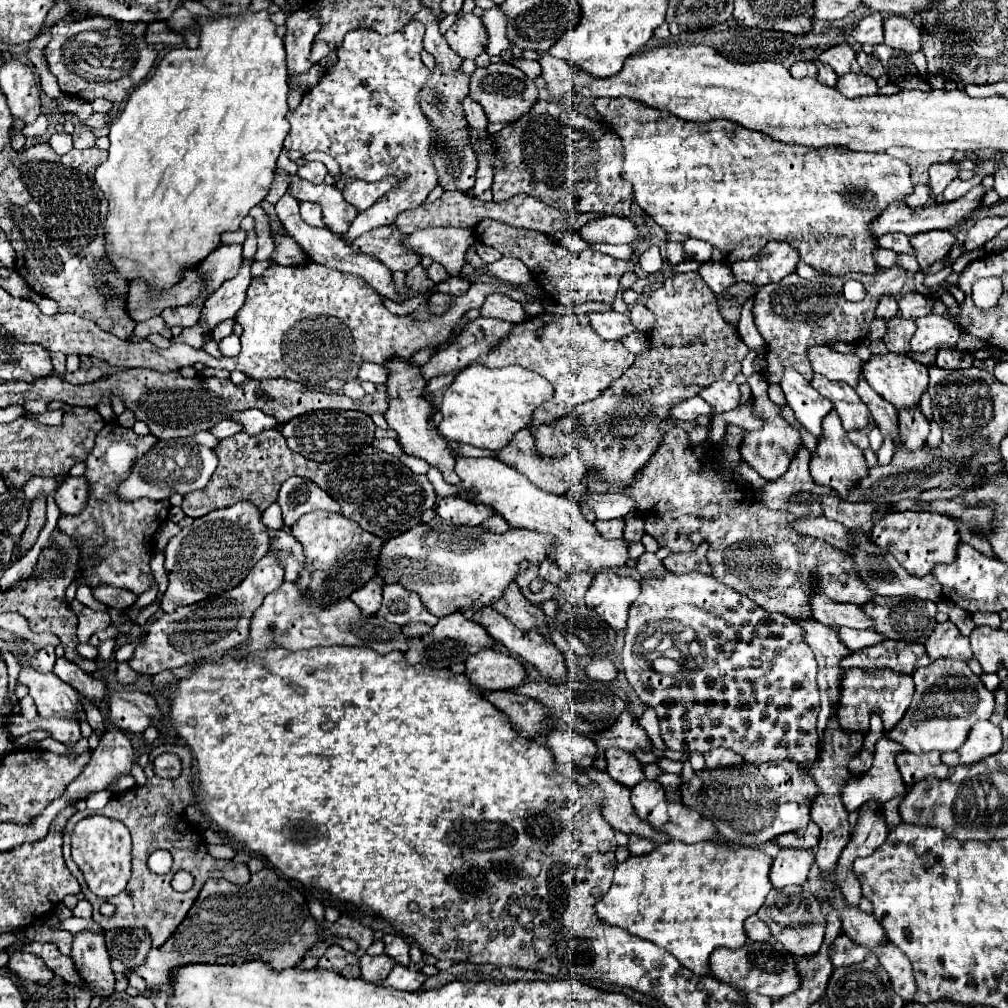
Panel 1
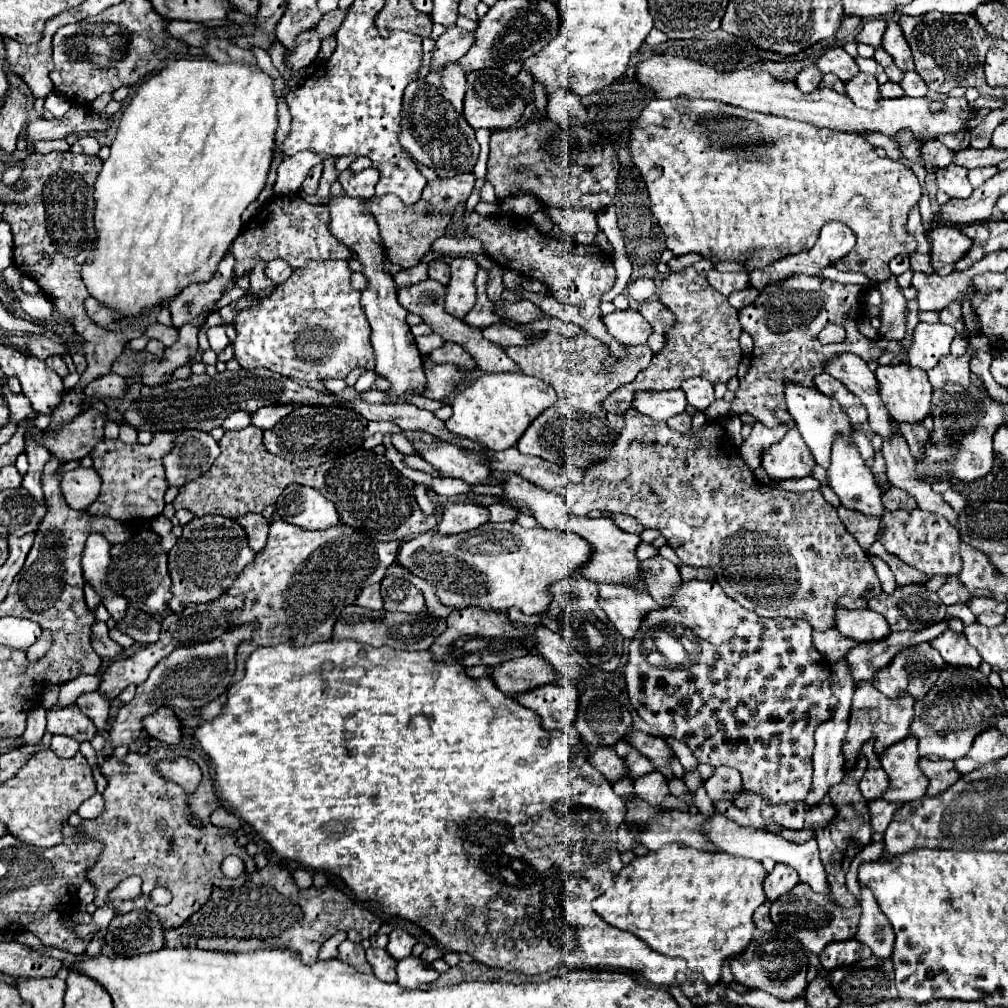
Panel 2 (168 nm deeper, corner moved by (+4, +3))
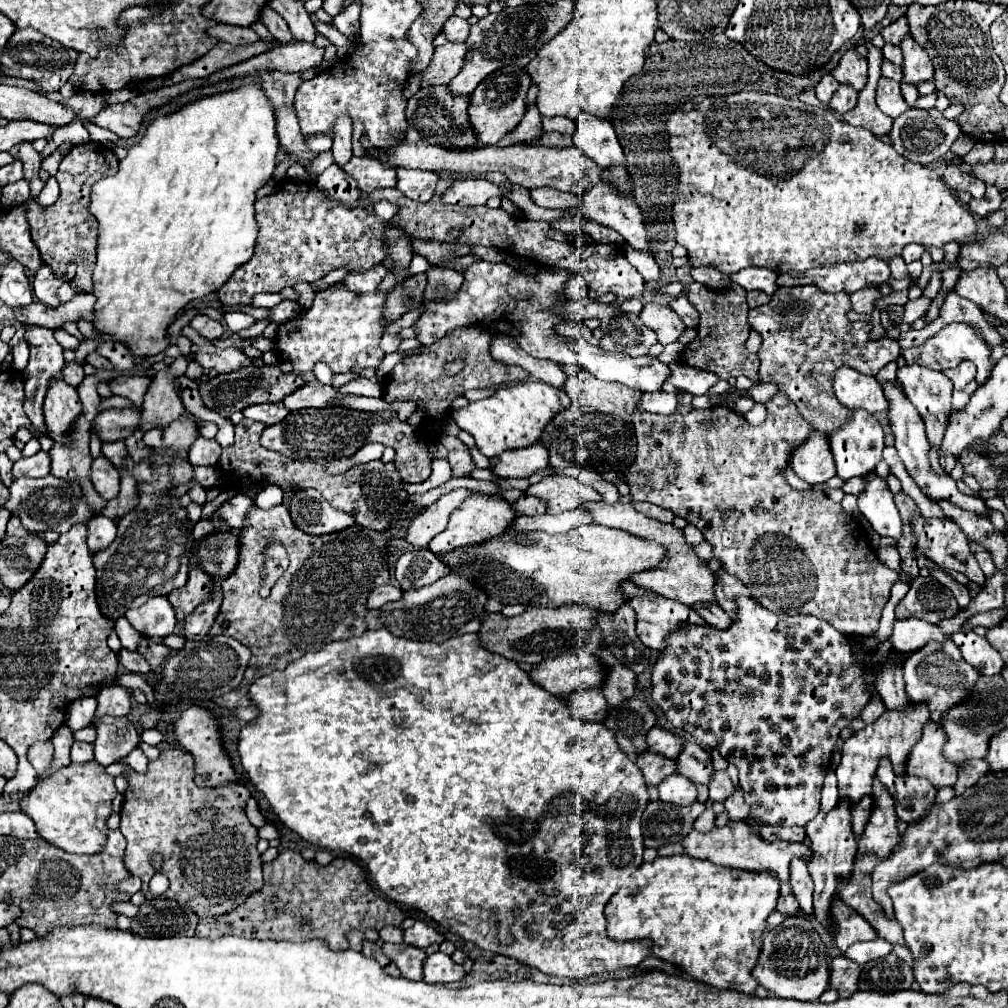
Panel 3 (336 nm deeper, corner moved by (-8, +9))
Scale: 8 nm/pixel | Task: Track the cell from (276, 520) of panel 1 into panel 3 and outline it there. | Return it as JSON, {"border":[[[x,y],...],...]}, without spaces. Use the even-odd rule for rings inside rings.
{"border":[[[268,485],[268,487],[264,487],[264,489],[260,491],[260,495],[256,495],[254,503],[256,503],[260,509],[272,509],[272,507],[276,507],[276,505],[282,503],[282,497],[284,497],[284,493],[282,493],[280,487]]]}

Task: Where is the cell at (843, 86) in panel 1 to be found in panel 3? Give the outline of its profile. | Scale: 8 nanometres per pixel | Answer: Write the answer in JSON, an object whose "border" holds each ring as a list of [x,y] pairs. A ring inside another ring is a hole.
{"border":[[[880,77],[880,81],[878,81],[876,103],[878,103],[880,111],[890,115],[892,119],[902,115],[908,109],[908,103],[904,101],[904,97],[900,93],[900,83],[894,79],[886,79],[886,77]]]}

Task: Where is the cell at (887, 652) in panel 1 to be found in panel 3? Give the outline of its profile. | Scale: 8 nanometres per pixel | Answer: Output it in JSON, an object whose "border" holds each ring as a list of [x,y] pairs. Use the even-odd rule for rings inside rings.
{"border":[[[952,641],[926,643],[924,649],[908,655],[908,661],[904,663],[906,695],[912,701],[924,701],[930,709],[932,721],[940,721],[940,715],[946,709],[958,705],[962,699],[966,699],[976,679],[978,679],[978,671],[962,659],[958,647]]]}

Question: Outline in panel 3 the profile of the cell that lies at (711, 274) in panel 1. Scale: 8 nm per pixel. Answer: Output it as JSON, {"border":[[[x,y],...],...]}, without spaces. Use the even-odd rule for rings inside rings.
{"border":[[[746,267],[746,269],[738,271],[736,275],[730,275],[730,281],[738,283],[746,291],[758,289],[758,291],[764,291],[764,293],[772,295],[778,289],[776,277],[778,277],[776,271],[768,271],[764,267]]]}

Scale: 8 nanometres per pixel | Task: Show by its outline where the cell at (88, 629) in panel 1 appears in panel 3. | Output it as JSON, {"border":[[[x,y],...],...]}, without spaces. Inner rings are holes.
{"border":[[[120,649],[118,657],[120,657],[120,663],[122,663],[122,667],[124,667],[124,669],[134,671],[134,673],[142,673],[142,675],[150,673],[150,665],[148,665],[148,661],[146,661],[138,651]]]}

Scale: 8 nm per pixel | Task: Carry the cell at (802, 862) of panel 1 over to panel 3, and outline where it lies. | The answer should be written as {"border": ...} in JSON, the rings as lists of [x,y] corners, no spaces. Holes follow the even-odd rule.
{"border":[[[792,859],[790,863],[790,887],[794,893],[794,899],[798,901],[800,909],[804,913],[812,913],[812,875],[808,873],[804,859]]]}

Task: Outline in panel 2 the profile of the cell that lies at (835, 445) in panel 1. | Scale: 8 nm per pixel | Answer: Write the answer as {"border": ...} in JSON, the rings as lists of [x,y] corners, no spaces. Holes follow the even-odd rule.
{"border":[[[836,441],[836,445],[832,447],[832,465],[828,467],[828,479],[830,479],[832,491],[840,497],[846,509],[858,511],[868,517],[882,517],[884,513],[884,505],[880,501],[882,491],[876,485],[870,473],[870,467],[866,467],[866,463],[862,461],[856,445],[844,445],[844,441]]]}

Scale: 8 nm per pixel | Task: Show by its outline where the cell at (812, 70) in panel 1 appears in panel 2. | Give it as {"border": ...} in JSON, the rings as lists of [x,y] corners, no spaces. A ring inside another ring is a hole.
{"border":[[[808,65],[808,67],[802,69],[802,71],[798,73],[798,77],[796,77],[796,85],[798,85],[800,91],[804,91],[804,93],[816,91],[818,85],[820,85],[820,81],[822,81],[822,73],[816,69],[816,65]]]}

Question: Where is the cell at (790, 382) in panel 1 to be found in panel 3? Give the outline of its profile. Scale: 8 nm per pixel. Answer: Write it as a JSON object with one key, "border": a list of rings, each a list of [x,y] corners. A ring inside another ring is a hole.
{"border":[[[864,409],[852,411],[852,415],[840,427],[836,427],[834,431],[828,433],[828,443],[832,447],[838,477],[844,481],[850,477],[860,477],[860,475],[874,471],[876,463],[882,459],[882,449],[884,449],[882,425],[878,423],[878,419],[872,413],[868,413]]]}

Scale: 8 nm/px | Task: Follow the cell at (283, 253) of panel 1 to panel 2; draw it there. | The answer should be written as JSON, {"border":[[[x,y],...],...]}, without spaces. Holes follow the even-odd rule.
{"border":[[[274,259],[274,261],[270,261],[266,265],[266,277],[272,279],[276,285],[288,281],[290,275],[292,275],[292,269],[290,269],[290,265],[284,259]]]}

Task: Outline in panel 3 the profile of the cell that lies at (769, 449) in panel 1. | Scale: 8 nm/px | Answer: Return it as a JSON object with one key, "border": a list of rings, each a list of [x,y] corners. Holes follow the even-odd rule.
{"border":[[[812,431],[808,439],[792,451],[792,471],[806,483],[824,483],[836,475],[836,465],[828,447],[828,439],[820,431]]]}

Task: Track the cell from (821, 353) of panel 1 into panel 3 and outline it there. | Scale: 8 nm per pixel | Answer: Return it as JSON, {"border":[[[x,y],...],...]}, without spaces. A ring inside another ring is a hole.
{"border":[[[884,381],[882,383],[882,391],[888,397],[888,423],[890,429],[896,437],[896,449],[900,459],[906,465],[906,471],[912,475],[912,479],[918,483],[918,487],[932,499],[950,499],[952,503],[956,503],[962,509],[974,511],[978,515],[986,515],[986,505],[984,499],[980,499],[978,495],[966,495],[956,487],[956,481],[950,475],[936,475],[932,465],[930,465],[930,451],[932,447],[928,445],[926,433],[924,433],[924,423],[920,419],[920,413],[916,411],[916,407],[910,403],[910,399],[904,395],[904,391],[896,385],[896,381]]]}

